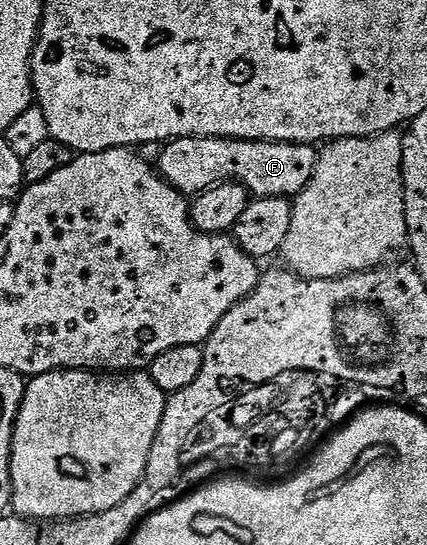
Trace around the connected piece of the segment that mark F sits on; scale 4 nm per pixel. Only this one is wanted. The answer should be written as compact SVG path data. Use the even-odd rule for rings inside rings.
M202 135L172 139L160 151L163 152L159 155L159 163L157 162L159 174L188 197L194 197L213 185L228 181L245 184L252 196L261 199L294 197L302 193L305 185L309 185L319 160L319 151L309 143L267 143L264 139L205 139Z

